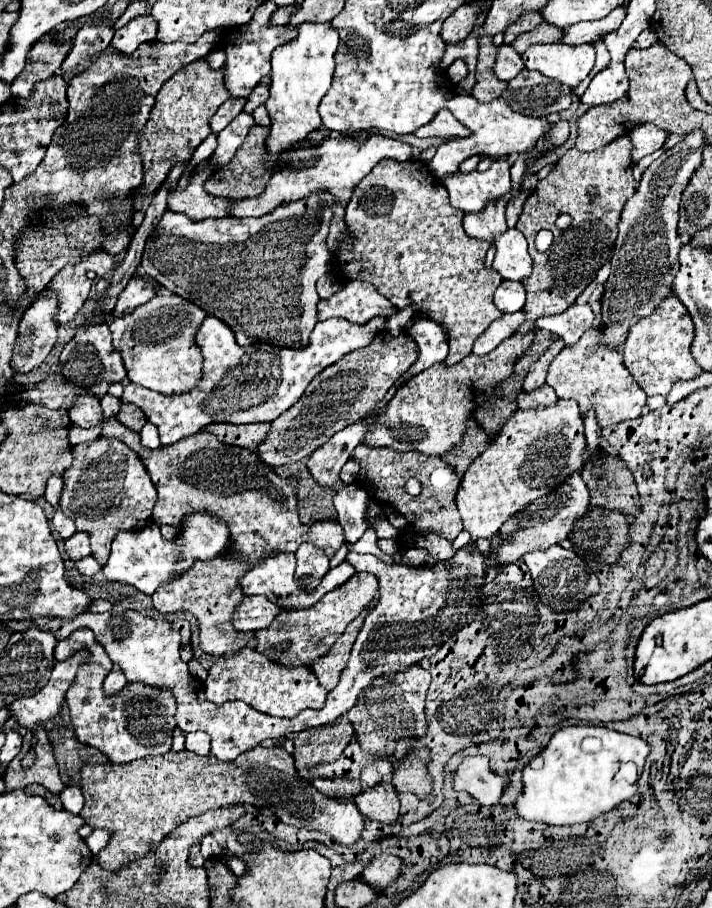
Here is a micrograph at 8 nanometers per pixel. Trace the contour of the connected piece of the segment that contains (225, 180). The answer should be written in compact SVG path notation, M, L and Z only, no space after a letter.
M254 125L248 133L248 137L244 139L244 143L238 147L236 155L232 157L232 161L226 165L224 171L214 171L206 183L204 189L208 193L212 193L214 197L226 197L226 199L242 199L242 197L254 197L258 193L264 191L264 187L268 185L268 179L276 173L272 169L266 169L266 147L264 147L264 139L268 135L268 127L260 127Z

